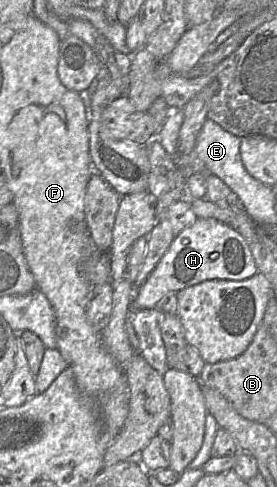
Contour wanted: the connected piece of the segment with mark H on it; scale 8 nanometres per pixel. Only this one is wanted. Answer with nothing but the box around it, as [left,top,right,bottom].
[132,218,258,311]

